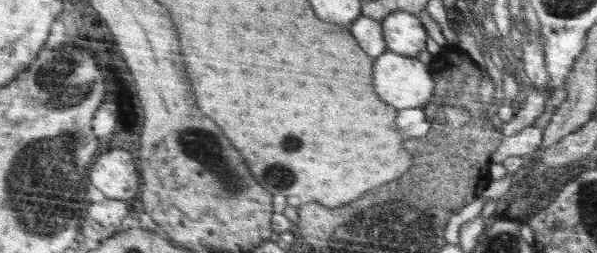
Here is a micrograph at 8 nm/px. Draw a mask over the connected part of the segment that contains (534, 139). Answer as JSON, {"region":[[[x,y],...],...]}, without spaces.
{"region":[[[532,123],[528,128],[503,139],[503,143],[493,153],[494,162],[502,163],[503,160],[512,156],[529,159],[542,143],[543,136],[544,131]]]}

